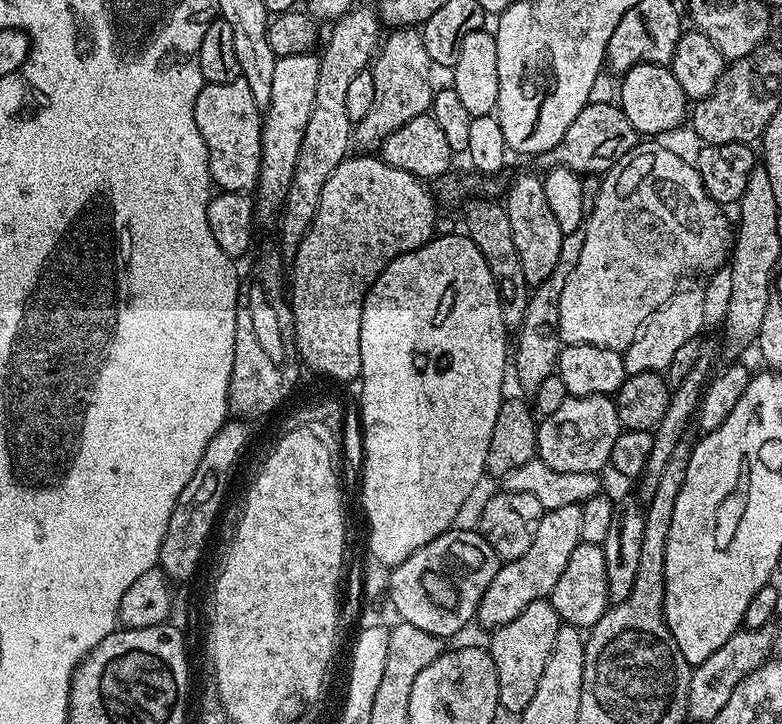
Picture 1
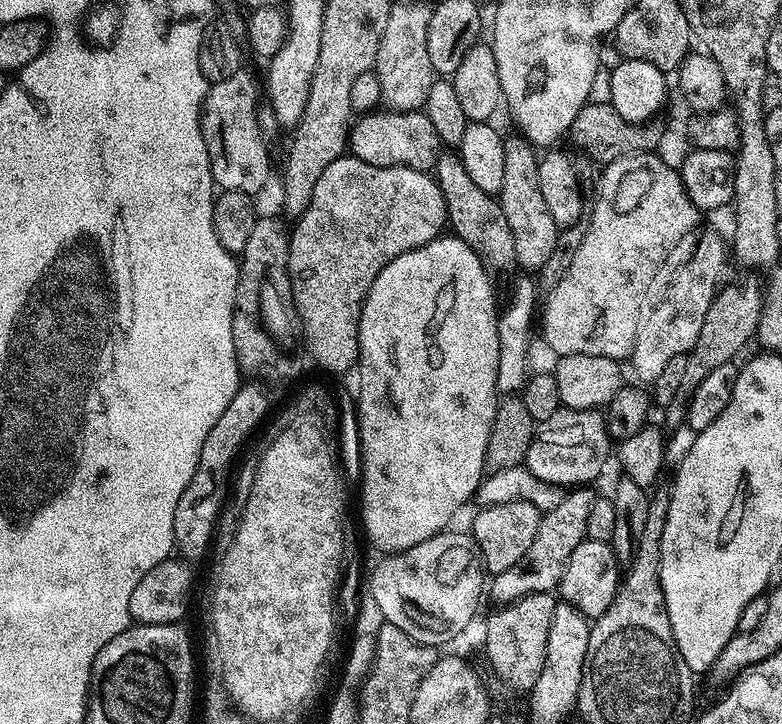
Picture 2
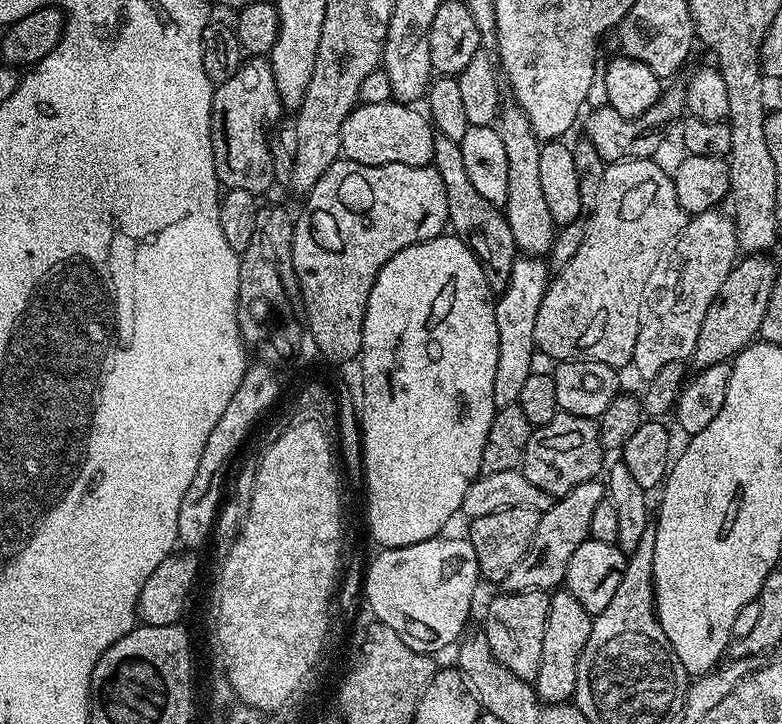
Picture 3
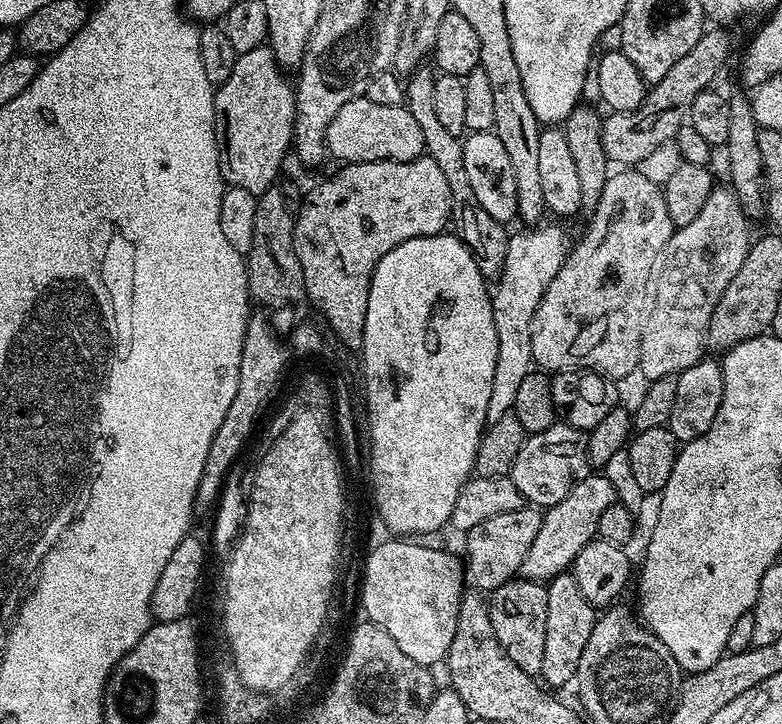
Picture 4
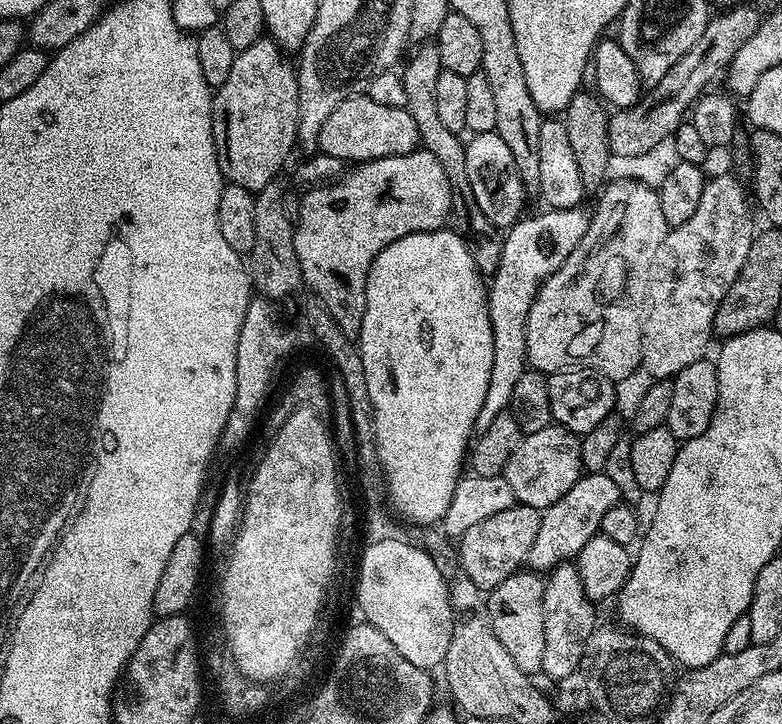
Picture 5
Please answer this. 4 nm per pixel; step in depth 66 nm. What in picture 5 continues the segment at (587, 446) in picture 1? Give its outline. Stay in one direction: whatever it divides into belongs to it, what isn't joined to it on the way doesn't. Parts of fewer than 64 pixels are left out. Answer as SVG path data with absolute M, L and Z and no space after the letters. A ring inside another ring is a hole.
M549 426L538 430L538 434L524 436L514 454L510 454L502 475L506 482L510 482L512 495L519 503L541 510L554 506L554 502L558 502L558 498L562 498L582 475L577 433Z

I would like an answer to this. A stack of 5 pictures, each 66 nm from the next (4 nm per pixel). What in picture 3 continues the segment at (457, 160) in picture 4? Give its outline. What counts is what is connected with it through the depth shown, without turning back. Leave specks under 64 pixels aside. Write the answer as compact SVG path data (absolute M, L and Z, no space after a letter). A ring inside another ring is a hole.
M437 135L432 164L442 178L442 186L446 186L451 231L476 255L478 266L482 266L482 274L488 283L488 289L493 294L504 292L510 282L514 262L518 259L514 234L510 234L508 219L497 205L486 202L486 198L482 198L478 190L474 190L474 185L470 183L470 177L466 174L459 140Z

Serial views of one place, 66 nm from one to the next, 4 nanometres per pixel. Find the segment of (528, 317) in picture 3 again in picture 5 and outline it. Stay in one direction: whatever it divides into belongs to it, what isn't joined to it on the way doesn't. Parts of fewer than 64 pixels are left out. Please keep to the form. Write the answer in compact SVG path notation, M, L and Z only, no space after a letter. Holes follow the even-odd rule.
M583 207L553 208L543 210L537 216L525 215L507 229L502 240L502 258L498 270L490 277L488 309L490 326L494 330L494 366L490 366L490 386L486 386L486 402L478 410L475 431L484 432L498 414L512 403L514 385L529 367L526 350L526 322L530 306L536 297L536 289L556 273L566 258L582 242L588 229L589 213Z

